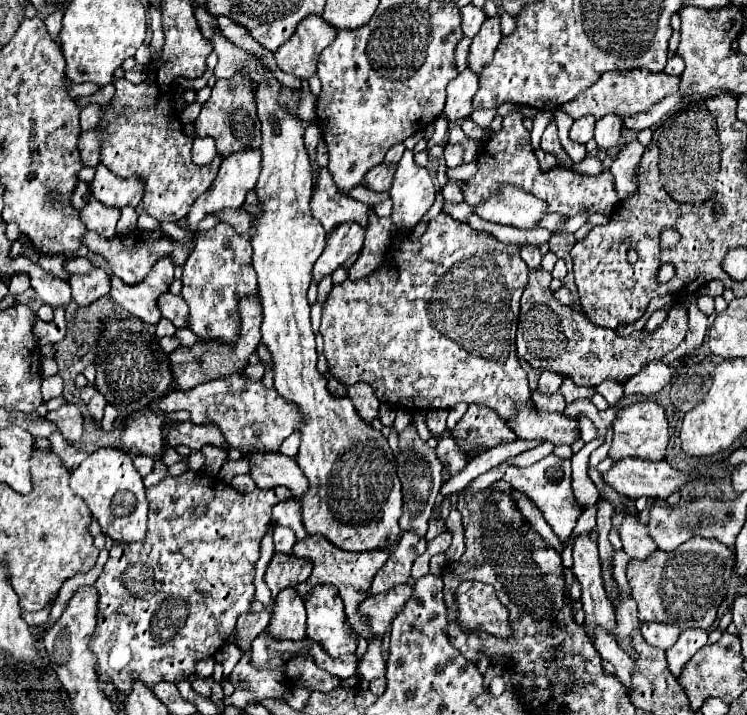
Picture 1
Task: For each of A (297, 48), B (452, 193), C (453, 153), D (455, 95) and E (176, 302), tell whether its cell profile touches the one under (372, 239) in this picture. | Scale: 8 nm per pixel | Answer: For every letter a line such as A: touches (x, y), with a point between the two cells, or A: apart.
A: apart
B: apart
C: apart
D: apart
E: apart

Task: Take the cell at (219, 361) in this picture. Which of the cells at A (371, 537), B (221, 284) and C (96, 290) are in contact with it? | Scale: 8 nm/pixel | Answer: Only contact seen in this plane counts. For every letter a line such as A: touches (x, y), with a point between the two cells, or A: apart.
A: touches (261, 317)
B: touches (239, 323)
C: apart

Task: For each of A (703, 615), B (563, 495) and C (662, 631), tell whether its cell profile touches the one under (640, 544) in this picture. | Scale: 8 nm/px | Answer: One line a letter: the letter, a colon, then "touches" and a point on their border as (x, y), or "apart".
A: touches (645, 558)
B: apart
C: apart

